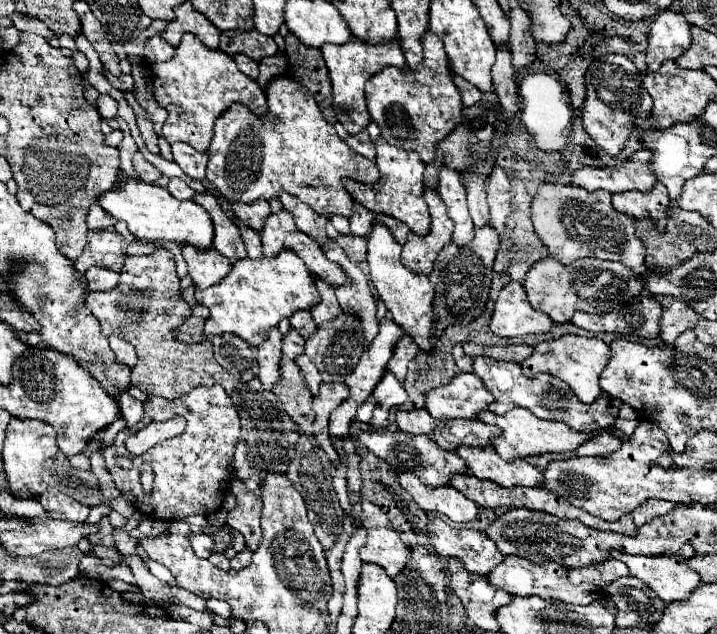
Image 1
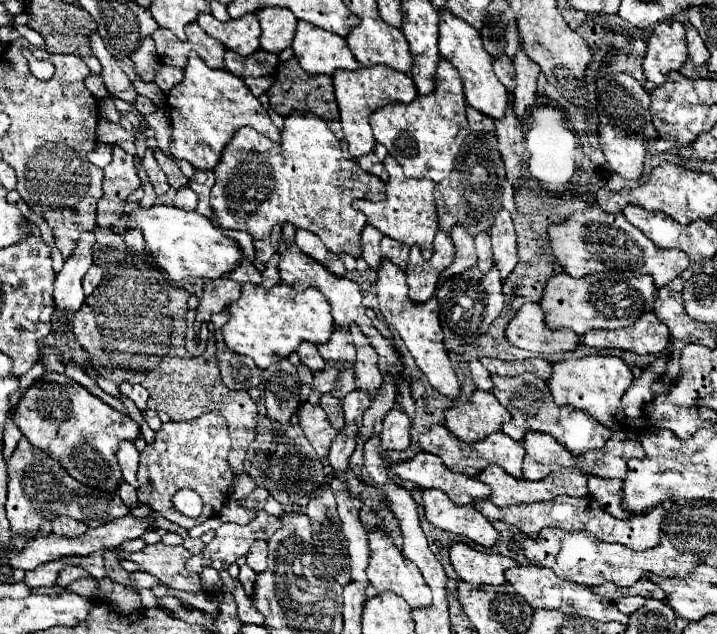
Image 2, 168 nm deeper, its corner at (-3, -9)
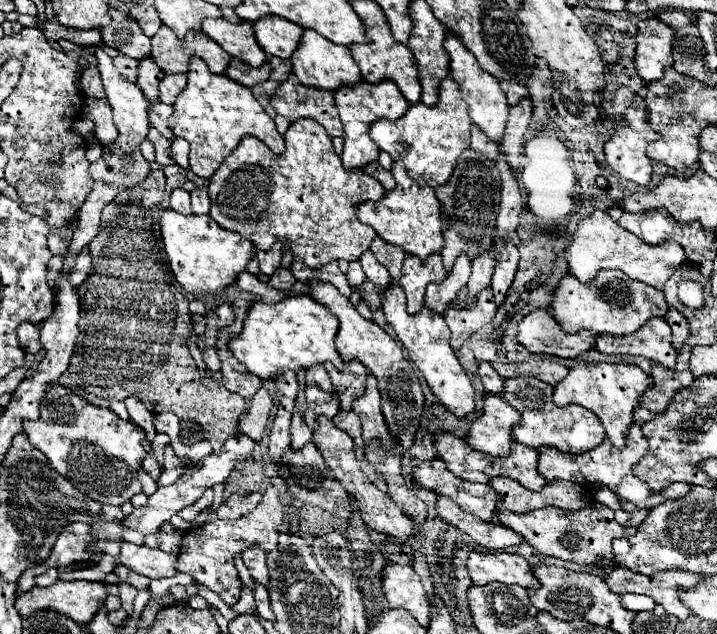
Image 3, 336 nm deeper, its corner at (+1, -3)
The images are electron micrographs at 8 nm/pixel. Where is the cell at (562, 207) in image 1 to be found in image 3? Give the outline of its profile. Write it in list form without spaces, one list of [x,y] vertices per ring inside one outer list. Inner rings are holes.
[[[594,211],[588,219],[582,219],[564,249],[570,273],[586,283],[596,277],[600,269],[620,269],[628,277],[638,279],[654,289],[662,289],[668,277],[686,261],[682,247],[676,241],[664,241],[660,245],[648,245],[634,233],[622,229],[606,211]]]

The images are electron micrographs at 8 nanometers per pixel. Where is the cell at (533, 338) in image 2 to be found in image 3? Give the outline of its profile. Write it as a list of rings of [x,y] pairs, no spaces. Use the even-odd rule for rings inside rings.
[[[536,309],[528,313],[516,331],[516,341],[532,353],[552,353],[558,357],[578,357],[580,353],[594,349],[596,333],[580,329],[570,335],[556,325],[554,317],[546,309]]]

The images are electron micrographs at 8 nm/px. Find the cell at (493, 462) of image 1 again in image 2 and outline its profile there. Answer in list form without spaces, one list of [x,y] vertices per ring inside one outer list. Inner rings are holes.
[[[486,467],[478,479],[486,485],[492,487],[494,495],[492,495],[492,503],[496,507],[512,507],[512,505],[522,505],[522,503],[546,503],[556,499],[558,495],[570,495],[570,497],[586,497],[588,495],[588,485],[586,485],[586,475],[580,469],[558,469],[554,473],[550,473],[546,479],[542,481],[526,481],[526,479],[514,479],[512,475],[508,475],[504,469],[500,467]]]

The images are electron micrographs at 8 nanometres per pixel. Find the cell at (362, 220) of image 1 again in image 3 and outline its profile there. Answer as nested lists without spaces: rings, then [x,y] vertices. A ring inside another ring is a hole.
[[[370,249],[360,257],[360,265],[362,265],[366,277],[368,277],[374,285],[378,285],[380,289],[384,289],[384,287],[388,287],[388,285],[392,283],[388,269],[386,269],[382,263],[378,263],[378,259],[374,257],[374,253],[372,253]]]

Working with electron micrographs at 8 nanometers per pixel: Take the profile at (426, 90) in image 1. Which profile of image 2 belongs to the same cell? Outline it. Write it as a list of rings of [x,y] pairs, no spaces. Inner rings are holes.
[[[446,59],[440,61],[436,73],[438,87],[430,95],[418,95],[412,103],[390,103],[370,115],[372,135],[382,143],[388,153],[402,165],[404,175],[422,179],[428,177],[434,183],[446,179],[454,167],[454,159],[462,141],[468,137],[470,127],[466,121],[466,99],[462,93],[462,79]]]

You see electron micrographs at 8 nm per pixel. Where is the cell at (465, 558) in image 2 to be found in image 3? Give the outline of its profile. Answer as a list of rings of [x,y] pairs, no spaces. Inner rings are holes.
[[[472,551],[466,559],[466,567],[470,573],[470,579],[474,585],[486,585],[490,581],[500,581],[504,585],[522,585],[522,587],[536,587],[538,581],[536,577],[532,577],[532,567],[528,565],[528,561],[520,555],[510,555],[510,553],[476,553]]]

